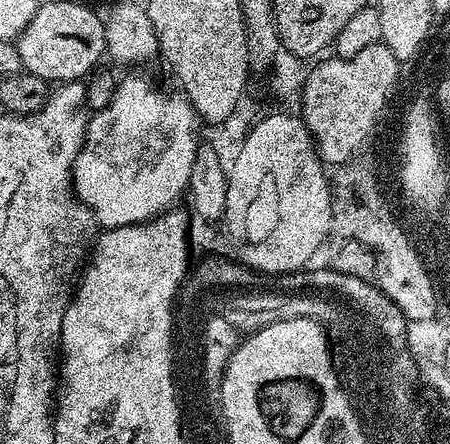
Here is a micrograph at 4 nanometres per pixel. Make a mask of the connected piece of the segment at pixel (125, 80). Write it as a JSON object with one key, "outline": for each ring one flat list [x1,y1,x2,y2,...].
{"outline":[[125,76,118,82,109,105,90,115,85,141,73,163,71,187,76,199,93,209,102,229,153,220,174,207,181,195,186,195,199,147,199,117,184,95,174,92,156,88,145,76]]}

